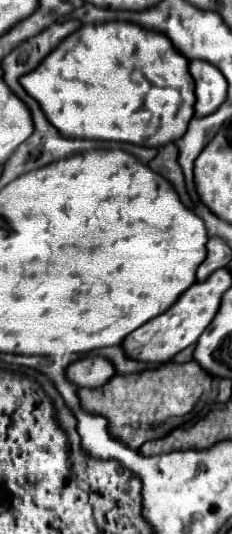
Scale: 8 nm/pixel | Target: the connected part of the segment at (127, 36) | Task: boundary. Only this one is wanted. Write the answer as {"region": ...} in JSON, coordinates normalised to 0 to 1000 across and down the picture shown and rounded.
{"region":[[[573,41],[349,49],[82,154],[289,258],[513,262],[685,277],[772,262],[841,213],[815,112],[711,64]]]}

